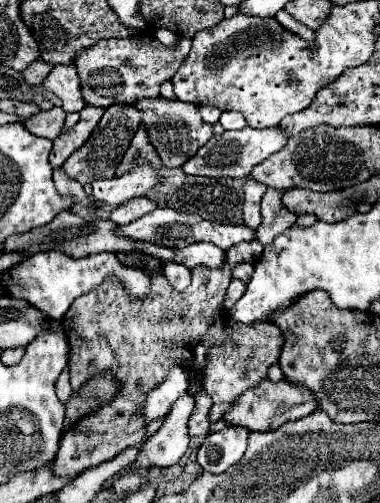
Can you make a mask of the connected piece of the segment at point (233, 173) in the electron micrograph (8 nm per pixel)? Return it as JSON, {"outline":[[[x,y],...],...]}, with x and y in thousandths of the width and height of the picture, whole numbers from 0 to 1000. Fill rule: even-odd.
{"outline":[[[645,250],[639,258],[624,262],[587,262],[587,270],[561,270],[555,282],[545,282],[534,294],[524,294],[524,302],[492,318],[476,338],[497,350],[545,350],[545,354],[576,354],[576,350],[597,350],[597,354],[650,354],[666,338],[666,330],[687,326],[692,318],[703,318],[713,306],[734,302],[745,290],[755,286],[755,274],[745,270],[745,262],[734,254],[692,254],[692,258],[666,258],[655,250]]]}

